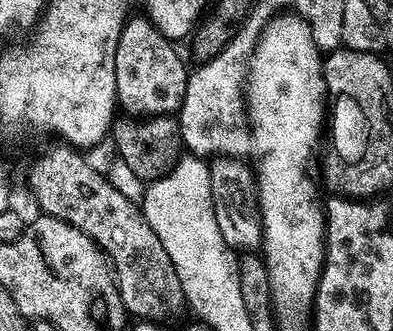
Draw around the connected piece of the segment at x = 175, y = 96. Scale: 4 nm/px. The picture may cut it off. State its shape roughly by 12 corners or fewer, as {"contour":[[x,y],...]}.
{"contour":[[129,16],[114,55],[130,115],[175,114],[189,70],[147,16]]}

